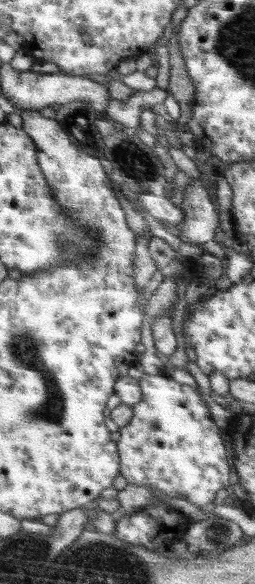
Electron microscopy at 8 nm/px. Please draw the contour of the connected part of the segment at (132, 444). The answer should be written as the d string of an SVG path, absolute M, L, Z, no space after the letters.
M166 374L142 375L138 380L142 389L142 402L133 406L133 418L118 431L121 452L121 473L126 482L148 487L157 494L172 498L184 498L193 505L203 508L216 498L218 490L230 486L230 466L226 462L226 448L220 438L218 426L214 424L208 406L200 398L198 390L179 384Z

